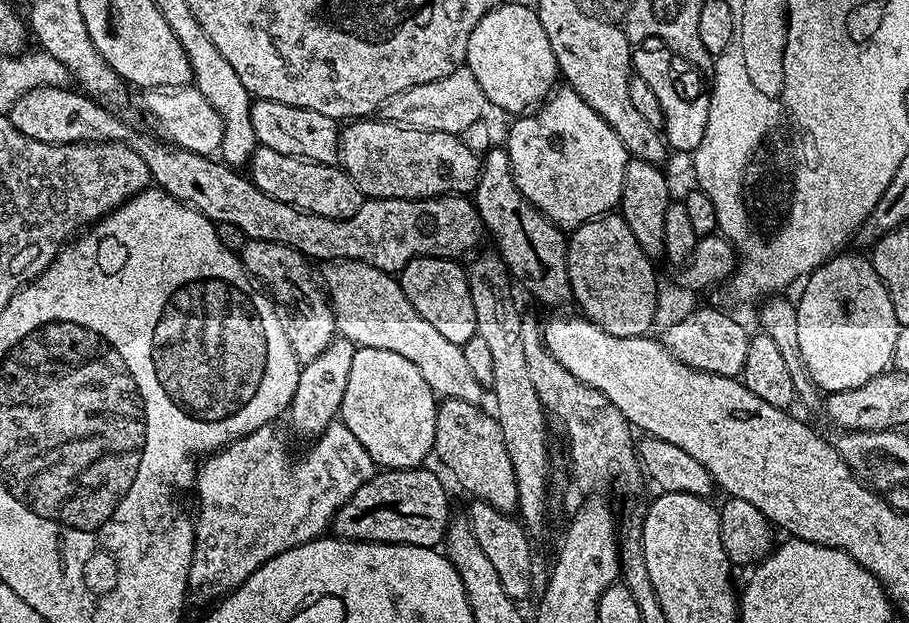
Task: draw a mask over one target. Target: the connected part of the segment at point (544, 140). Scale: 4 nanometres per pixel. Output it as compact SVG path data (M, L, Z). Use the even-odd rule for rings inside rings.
M567 86L557 87L535 110L529 111L527 114L517 115L513 120L516 121L509 126L508 141L506 141L510 166L512 167L512 177L520 193L522 193L545 218L550 222L554 222L561 230L574 230L586 222L598 219L599 216L611 213L613 209L619 205L620 195L622 194L622 182L624 181L626 166L630 159L628 151L626 150L626 146L622 146L621 140L618 139L618 134L614 134L614 130L610 130L610 126L606 126L606 122L602 122L601 116L595 113L594 110L590 110L590 106L586 106L586 102L582 102L582 98L578 98L578 94L574 89Z

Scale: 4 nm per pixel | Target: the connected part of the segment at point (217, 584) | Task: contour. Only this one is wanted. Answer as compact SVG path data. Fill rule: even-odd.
M333 422L322 435L315 437L311 441L312 444L308 448L305 456L300 456L295 460L292 452L288 449L289 433L282 429L276 428L275 423L262 426L253 432L247 432L244 436L240 436L237 440L227 444L226 447L219 449L207 457L205 464L199 465L196 474L196 483L194 485L194 497L196 496L196 512L194 511L194 527L196 537L194 538L194 554L190 562L190 574L188 575L188 590L193 597L195 596L216 596L223 597L225 594L233 591L244 584L246 578L250 578L265 564L274 560L278 554L290 552L294 546L302 546L303 544L313 543L325 535L324 531L332 528L332 519L338 514L341 506L352 497L354 490L358 490L358 486L362 486L370 477L376 475L378 465L370 458L370 454L366 454L366 450L362 446L362 442L358 442L358 438L354 438L354 434L350 434L348 427L343 422Z

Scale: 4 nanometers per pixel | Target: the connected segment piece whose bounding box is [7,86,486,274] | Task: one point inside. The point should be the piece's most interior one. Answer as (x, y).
(387, 234)

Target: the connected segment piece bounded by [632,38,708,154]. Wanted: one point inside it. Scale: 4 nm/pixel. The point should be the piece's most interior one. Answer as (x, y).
(684, 117)

